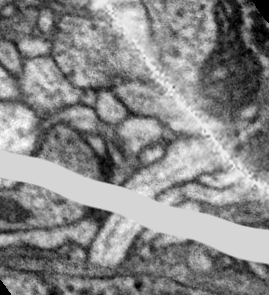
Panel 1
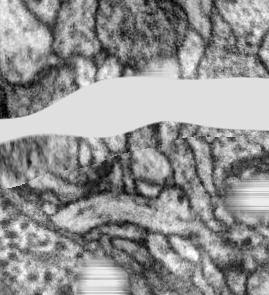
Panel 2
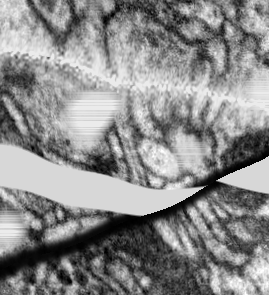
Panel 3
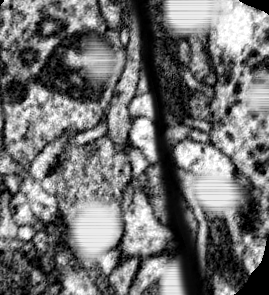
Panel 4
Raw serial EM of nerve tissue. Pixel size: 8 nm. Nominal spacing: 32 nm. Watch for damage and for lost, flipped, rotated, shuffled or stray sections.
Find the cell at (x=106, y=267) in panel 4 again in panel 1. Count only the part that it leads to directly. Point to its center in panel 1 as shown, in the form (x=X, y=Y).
(x=31, y=46)

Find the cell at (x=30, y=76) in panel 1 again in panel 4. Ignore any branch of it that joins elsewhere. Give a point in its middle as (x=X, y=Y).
(x=143, y=236)

